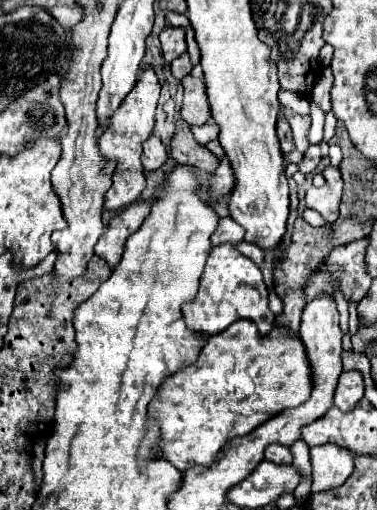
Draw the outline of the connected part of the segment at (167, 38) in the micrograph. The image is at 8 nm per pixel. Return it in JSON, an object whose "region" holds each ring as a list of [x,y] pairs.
{"region":[[[165,27],[159,33],[159,41],[161,41],[161,51],[163,51],[165,63],[171,63],[175,57],[179,57],[181,53],[187,51],[185,31],[181,27]]]}

